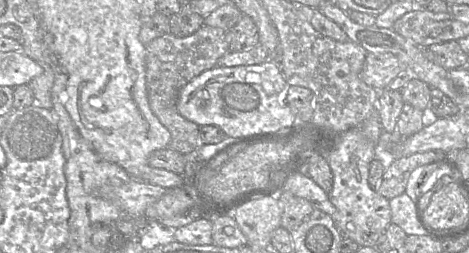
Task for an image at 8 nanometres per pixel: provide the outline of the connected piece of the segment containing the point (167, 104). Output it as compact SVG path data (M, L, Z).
M203 24L188 37L179 38L171 33L160 36L146 45L146 87L150 109L171 134L169 148L185 155L198 149L199 126L184 117L177 110L181 89L192 79L218 64L227 52L228 30Z

